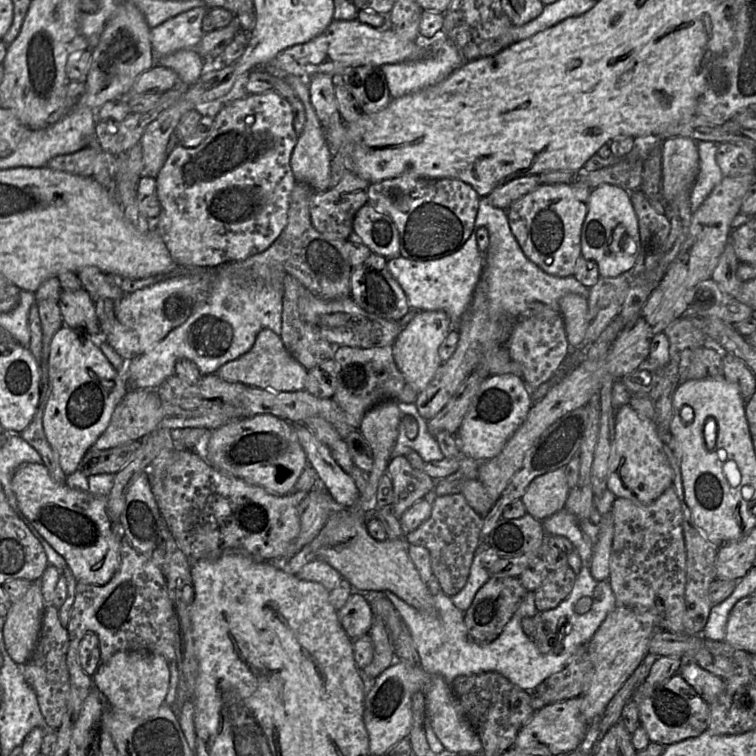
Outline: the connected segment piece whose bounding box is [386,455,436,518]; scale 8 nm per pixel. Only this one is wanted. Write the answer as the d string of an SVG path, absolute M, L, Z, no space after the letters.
M404 455L389 461L386 474L392 481L394 499L391 508L397 518L418 500L433 495L436 480L422 470L414 469Z

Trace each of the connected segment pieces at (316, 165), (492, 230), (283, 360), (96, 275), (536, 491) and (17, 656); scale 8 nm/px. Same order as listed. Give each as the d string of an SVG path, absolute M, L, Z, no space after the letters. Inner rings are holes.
M288 75L282 79L295 91L296 97L302 102L306 113L306 123L303 131L298 134L298 140L291 155L290 166L296 181L308 184L314 192L324 192L329 188L332 155L324 135L324 129L311 103L308 79L295 75Z
M487 196L480 197L473 231L457 251L426 261L398 256L387 262L387 268L405 293L410 309L443 311L449 317L451 329L456 330L469 307L476 285L485 291L491 304L513 318L520 317L532 302L559 310L559 300L568 293L589 297L589 288L576 280L574 275L550 275L530 261L510 229L507 212L494 207ZM480 227L485 227L489 234L489 247L485 255L479 251L476 242L476 231Z
M264 328L253 347L241 357L222 365L216 374L225 381L268 389L274 392L300 391L305 388L307 370L288 352L281 337Z
M87 266L77 272L77 277L85 291L95 303L98 297L107 297L116 303L125 295L117 286L117 278L101 272L97 267Z
M564 468L536 477L522 496L527 514L542 521L565 507L570 489Z
M34 581L25 596L12 603L5 617L5 646L12 660L20 666L26 664L34 652L45 606L40 582Z

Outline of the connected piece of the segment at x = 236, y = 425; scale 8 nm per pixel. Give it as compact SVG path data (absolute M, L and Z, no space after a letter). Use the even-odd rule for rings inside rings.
M257 414L229 422L208 433L204 458L214 468L283 496L308 464L295 425L272 414Z

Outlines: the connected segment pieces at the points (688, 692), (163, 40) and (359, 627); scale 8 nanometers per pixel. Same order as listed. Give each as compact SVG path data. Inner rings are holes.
M678 673L659 684L644 682L633 694L637 704L641 726L650 742L668 746L682 740L697 737L708 729L709 705Z
M198 7L180 13L151 29L155 64L158 58L181 49L194 49L202 39L202 21L209 8Z
M353 591L346 604L338 611L338 617L352 640L369 634L373 623L371 607L360 591Z

